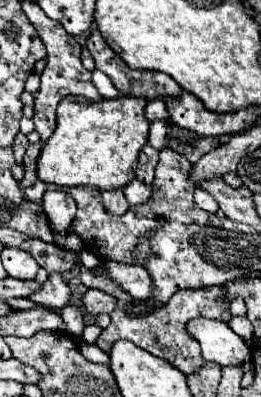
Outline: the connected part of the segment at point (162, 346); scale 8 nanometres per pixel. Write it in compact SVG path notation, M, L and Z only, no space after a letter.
M80 265L80 271L82 271L80 279L82 279L84 287L96 287L98 291L104 291L104 293L110 293L112 297L116 297L116 309L110 313L112 323L106 329L102 329L102 333L96 341L96 345L102 351L110 351L112 345L118 339L126 339L126 341L132 341L136 347L140 347L140 349L144 349L144 351L148 351L148 353L152 353L160 359L166 359L168 363L178 367L182 373L194 373L206 361L202 359L200 345L188 335L186 323L194 317L212 317L212 319L218 319L218 321L224 321L224 323L228 323L228 319L230 319L228 305L218 305L218 299L224 295L224 285L210 287L210 289L182 289L182 291L176 291L164 307L160 307L160 309L156 309L148 315L142 315L142 317L128 317L124 307L126 307L126 301L132 301L130 295L120 291L106 273L94 275L84 265Z

